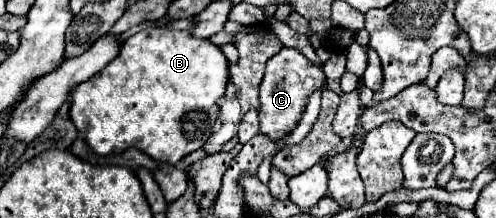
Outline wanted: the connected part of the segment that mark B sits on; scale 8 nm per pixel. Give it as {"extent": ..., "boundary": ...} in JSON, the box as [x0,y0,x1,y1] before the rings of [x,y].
{"extent":[69,28,229,164],"boundary":[[[151,28],[127,38],[115,60],[71,92],[69,116],[81,138],[97,154],[119,154],[127,148],[137,148],[159,164],[179,164],[187,154],[203,148],[207,142],[219,112],[217,100],[225,96],[227,82],[229,62],[219,46],[195,38],[189,30]]]}

